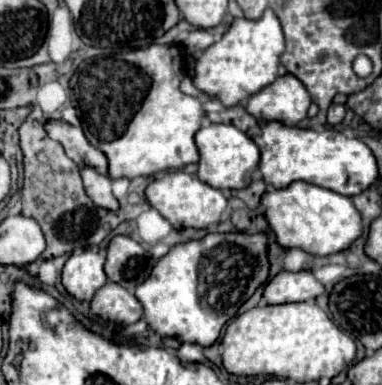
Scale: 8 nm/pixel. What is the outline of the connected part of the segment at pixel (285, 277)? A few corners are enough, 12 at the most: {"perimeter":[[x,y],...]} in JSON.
{"perimeter":[[279,272],[265,286],[269,304],[307,302],[325,292],[313,272]]}

